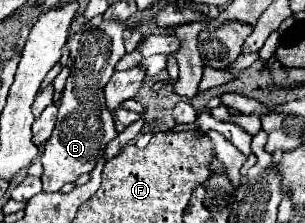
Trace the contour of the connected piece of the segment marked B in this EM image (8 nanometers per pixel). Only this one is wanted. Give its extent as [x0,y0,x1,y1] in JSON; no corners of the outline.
[41,16,125,192]

